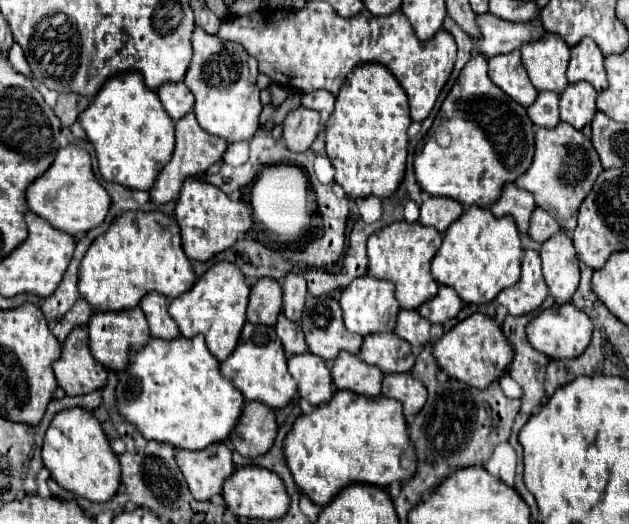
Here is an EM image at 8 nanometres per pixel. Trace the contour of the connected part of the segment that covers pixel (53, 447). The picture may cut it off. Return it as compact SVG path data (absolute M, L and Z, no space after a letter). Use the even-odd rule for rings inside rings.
M82 407L64 409L54 415L44 435L42 461L56 483L88 501L108 501L116 495L120 485L120 463L116 453L110 449L108 437L104 435L98 419Z

